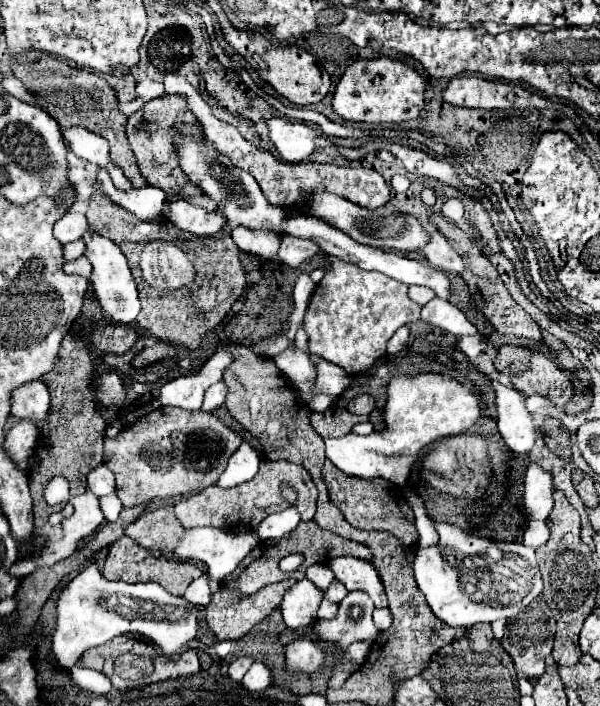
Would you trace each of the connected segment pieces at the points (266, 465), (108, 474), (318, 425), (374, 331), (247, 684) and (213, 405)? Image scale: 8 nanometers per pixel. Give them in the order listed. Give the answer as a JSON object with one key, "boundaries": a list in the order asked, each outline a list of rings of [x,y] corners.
{"boundaries":[[[[263,460],[259,466],[259,472],[255,474],[253,480],[243,482],[233,488],[221,488],[217,484],[209,486],[207,490],[201,490],[195,496],[175,502],[173,508],[175,508],[175,514],[177,514],[183,530],[211,526],[211,528],[219,528],[219,530],[233,532],[233,534],[255,532],[265,516],[289,508],[289,504],[279,496],[281,482],[289,482],[297,490],[299,496],[297,496],[295,508],[301,514],[301,520],[313,520],[315,502],[317,502],[317,486],[313,484],[311,476],[307,474],[307,470],[303,466],[297,466],[297,464],[291,464],[285,460],[277,460],[277,462]]],[[[105,464],[97,466],[95,470],[91,470],[87,474],[87,488],[95,494],[95,496],[105,496],[115,492],[115,476],[109,468],[105,468]]],[[[337,410],[337,412],[329,412],[327,414],[317,414],[313,412],[311,414],[311,426],[315,428],[315,432],[321,436],[321,438],[339,438],[339,436],[345,436],[351,432],[351,428],[357,424],[357,422],[363,422],[367,420],[367,416],[355,416],[347,410]]],[[[329,256],[329,264],[331,268],[325,272],[323,280],[317,284],[309,308],[305,312],[305,332],[309,336],[309,352],[333,362],[337,366],[341,366],[347,374],[355,374],[355,372],[363,372],[367,370],[379,356],[385,354],[385,344],[391,338],[391,334],[395,334],[395,330],[403,324],[411,324],[415,320],[419,320],[419,312],[421,306],[415,304],[407,290],[409,286],[403,282],[397,282],[381,272],[367,272],[361,270],[359,266],[351,264],[351,262],[343,262],[339,258]]],[[[255,662],[255,664],[247,670],[247,674],[243,676],[241,684],[243,684],[243,688],[247,688],[247,690],[265,690],[265,688],[273,686],[273,678],[271,678],[271,672],[269,672],[269,668],[267,668],[265,664]]],[[[223,380],[215,382],[213,386],[209,386],[207,392],[205,392],[205,400],[203,400],[201,412],[209,412],[209,414],[211,414],[211,412],[215,412],[217,408],[221,408],[221,406],[225,404],[227,392],[229,392],[229,388],[227,388],[227,384],[225,384]]]]}

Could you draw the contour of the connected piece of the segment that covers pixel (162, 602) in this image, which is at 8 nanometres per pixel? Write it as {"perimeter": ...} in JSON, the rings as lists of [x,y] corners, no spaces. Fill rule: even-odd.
{"perimeter":[[[91,564],[89,568],[85,568],[83,572],[79,572],[59,594],[59,600],[57,600],[57,626],[55,626],[55,632],[53,632],[53,654],[57,658],[57,662],[63,666],[63,668],[71,668],[73,664],[79,662],[81,654],[89,648],[95,648],[95,646],[101,646],[105,644],[107,640],[119,636],[119,634],[141,634],[141,636],[147,636],[149,640],[153,640],[161,652],[165,656],[171,656],[171,658],[177,658],[185,644],[189,640],[195,638],[197,634],[197,608],[187,602],[185,598],[181,596],[173,596],[169,592],[165,592],[159,584],[151,582],[151,584],[121,584],[121,582],[109,582],[99,570],[95,564]]]}

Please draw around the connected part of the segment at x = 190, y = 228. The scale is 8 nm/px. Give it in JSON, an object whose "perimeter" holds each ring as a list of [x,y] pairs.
{"perimeter":[[[177,200],[169,204],[169,220],[183,232],[195,236],[213,236],[225,230],[225,218],[219,210],[193,210],[191,204]]]}

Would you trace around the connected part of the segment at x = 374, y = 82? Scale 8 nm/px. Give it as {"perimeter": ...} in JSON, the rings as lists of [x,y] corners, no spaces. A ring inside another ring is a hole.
{"perimeter":[[[389,56],[353,62],[341,76],[333,94],[333,110],[343,120],[351,122],[403,122],[419,118],[423,106],[425,78],[411,64]]]}

